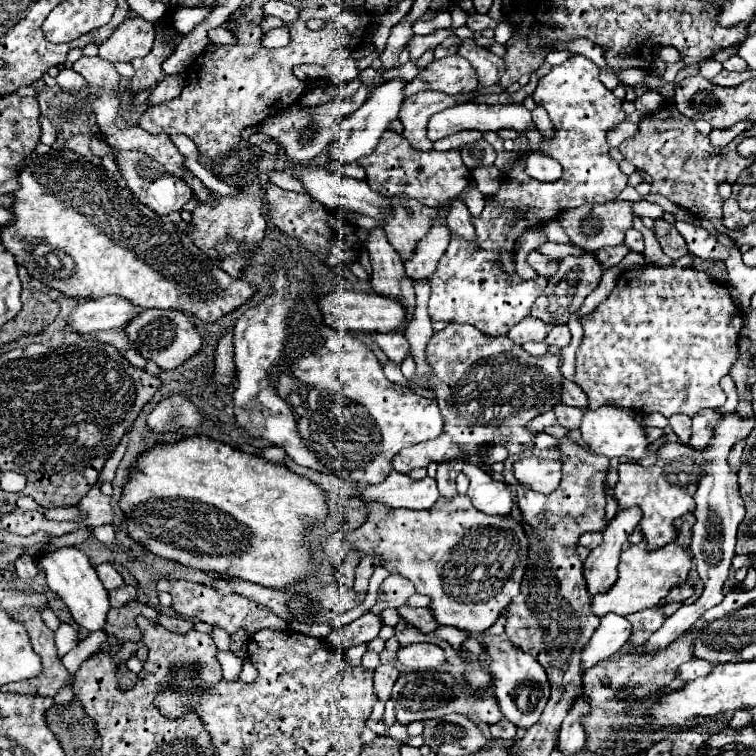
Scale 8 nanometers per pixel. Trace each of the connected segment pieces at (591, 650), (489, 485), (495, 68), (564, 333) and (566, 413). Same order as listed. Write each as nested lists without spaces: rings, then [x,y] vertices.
[[[607,613],[599,619],[599,627],[591,635],[591,639],[585,643],[585,649],[581,653],[581,671],[599,665],[601,661],[613,657],[621,647],[629,641],[631,635],[631,623],[615,613]]]
[[[465,463],[463,473],[469,477],[469,499],[475,509],[487,513],[487,515],[511,515],[513,497],[505,483],[493,481],[491,475],[483,473],[479,465]]]
[[[473,39],[463,41],[463,45],[459,47],[459,55],[467,57],[467,61],[471,61],[473,69],[479,75],[479,85],[481,87],[489,87],[489,85],[497,83],[497,77],[501,77],[501,73],[505,71],[503,59],[493,55],[485,47],[475,45]]]
[[[553,325],[545,337],[547,345],[555,345],[555,347],[567,347],[571,343],[571,333],[567,329],[567,325]]]
[[[557,401],[553,405],[553,411],[555,411],[555,417],[559,421],[559,425],[563,425],[565,429],[579,429],[579,423],[581,423],[581,417],[583,417],[583,409],[577,409],[577,407],[569,407],[561,401]]]

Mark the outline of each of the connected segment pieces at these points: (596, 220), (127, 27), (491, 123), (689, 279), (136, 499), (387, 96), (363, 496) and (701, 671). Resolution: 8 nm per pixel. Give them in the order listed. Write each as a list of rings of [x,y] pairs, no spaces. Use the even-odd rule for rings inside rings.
[[[609,201],[603,205],[581,205],[577,209],[569,209],[561,213],[559,221],[569,235],[571,243],[585,249],[585,251],[597,251],[605,245],[621,245],[625,231],[633,227],[633,203],[629,201]]]
[[[143,17],[123,21],[115,33],[99,47],[99,57],[109,63],[131,63],[137,57],[145,57],[155,41],[155,29]]]
[[[469,101],[435,113],[429,119],[427,133],[431,141],[439,141],[465,129],[499,131],[511,127],[525,133],[525,127],[531,123],[531,111],[527,111],[523,105],[477,105]]]
[[[655,265],[625,271],[611,295],[593,313],[581,317],[581,325],[585,335],[577,349],[575,383],[585,391],[589,409],[599,409],[607,399],[615,399],[621,407],[643,415],[661,413],[671,417],[683,413],[693,417],[701,409],[721,407],[725,403],[719,381],[737,361],[743,313],[731,299],[729,287],[715,283],[707,273]]]
[[[205,435],[183,437],[175,443],[159,443],[153,449],[139,455],[135,459],[135,463],[131,463],[131,467],[129,467],[129,481],[123,485],[119,507],[125,513],[129,537],[133,541],[141,543],[151,553],[155,553],[163,559],[169,559],[169,561],[177,561],[185,567],[193,567],[193,569],[199,569],[199,571],[213,571],[219,577],[237,577],[237,579],[245,579],[245,581],[251,581],[251,583],[257,583],[257,585],[263,585],[263,587],[273,587],[273,589],[281,589],[287,583],[297,581],[297,577],[313,577],[317,573],[317,567],[311,563],[311,553],[303,545],[303,535],[313,525],[319,525],[325,517],[329,517],[325,493],[317,485],[313,485],[309,479],[291,473],[283,465],[273,465],[273,463],[269,463],[269,461],[257,457],[257,455],[241,453],[241,451],[237,451],[237,449],[225,445],[225,443],[219,443],[215,439],[205,437]]]
[[[393,77],[393,79],[385,81],[385,83],[381,83],[379,87],[375,87],[375,91],[367,97],[367,101],[355,113],[351,113],[349,117],[343,117],[339,121],[339,127],[341,127],[339,139],[335,141],[333,149],[329,151],[329,157],[353,163],[353,161],[357,161],[357,159],[373,153],[373,149],[377,147],[377,141],[379,141],[381,133],[387,129],[389,121],[397,119],[397,113],[401,109],[403,99],[405,99],[405,95],[403,95],[405,83],[407,81],[401,79],[401,77]]]
[[[391,471],[381,485],[357,487],[353,495],[365,503],[383,503],[391,509],[429,509],[439,499],[437,483],[431,477],[413,481],[409,475]]]
[[[687,661],[683,663],[679,669],[677,669],[677,679],[681,681],[691,681],[691,679],[697,679],[697,677],[703,677],[705,673],[709,673],[709,669],[713,669],[717,665],[709,665],[707,661]]]

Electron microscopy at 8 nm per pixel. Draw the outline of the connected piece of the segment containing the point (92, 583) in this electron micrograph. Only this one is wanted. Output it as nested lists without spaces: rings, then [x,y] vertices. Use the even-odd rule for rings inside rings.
[[[61,547],[53,551],[51,555],[41,555],[39,563],[47,575],[47,585],[51,591],[55,591],[63,603],[69,607],[73,619],[77,625],[85,627],[87,631],[101,631],[105,627],[107,613],[111,609],[109,605],[109,595],[103,583],[99,581],[93,565],[85,557],[83,551],[77,551],[73,547]]]

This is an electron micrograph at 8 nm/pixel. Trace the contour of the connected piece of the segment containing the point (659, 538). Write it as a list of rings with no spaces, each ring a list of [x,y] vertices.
[[[665,443],[661,445],[661,449],[657,451],[657,461],[651,467],[641,467],[637,463],[621,463],[619,465],[619,483],[613,489],[613,497],[619,503],[619,509],[627,509],[631,505],[641,507],[641,521],[639,521],[639,529],[645,537],[647,543],[647,551],[655,551],[671,541],[675,541],[677,537],[677,529],[673,527],[673,521],[689,511],[695,509],[695,501],[693,501],[693,493],[697,489],[697,481],[701,477],[705,469],[705,459],[703,459],[703,451],[697,449],[689,449],[689,445],[681,445],[681,443]]]

